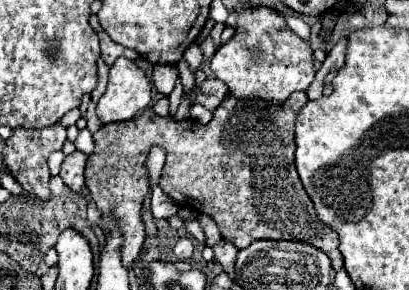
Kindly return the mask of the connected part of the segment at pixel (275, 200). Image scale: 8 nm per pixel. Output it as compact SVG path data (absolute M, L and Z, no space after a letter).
M303 92L289 96L285 104L265 104L265 100L237 100L233 94L227 94L213 112L213 120L205 126L193 118L161 118L153 114L153 108L145 108L139 118L101 126L101 130L93 134L95 150L87 158L85 182L97 208L105 214L113 214L119 220L125 238L123 264L133 264L145 240L145 226L141 219L143 202L149 192L149 174L145 170L145 160L153 146L161 146L167 152L167 160L159 178L161 190L169 194L179 206L183 204L191 210L211 216L219 226L223 240L235 244L237 248L247 248L255 240L299 240L323 250L333 260L333 270L341 270L343 256L339 252L339 236L317 220L313 202L305 194L295 170L295 118L305 102L307 96Z

